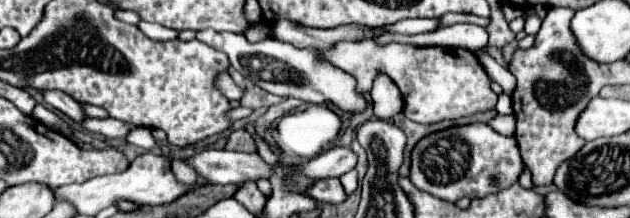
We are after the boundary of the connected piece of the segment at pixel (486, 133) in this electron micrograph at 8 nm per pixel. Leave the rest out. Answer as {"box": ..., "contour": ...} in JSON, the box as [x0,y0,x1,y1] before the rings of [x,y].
{"box":[411,122,525,202],"contour":[[[483,122],[449,126],[421,138],[411,152],[411,182],[433,196],[457,202],[461,198],[485,198],[517,184],[525,164],[513,136],[503,136]]]}

